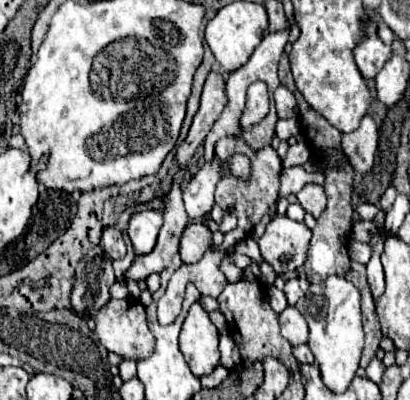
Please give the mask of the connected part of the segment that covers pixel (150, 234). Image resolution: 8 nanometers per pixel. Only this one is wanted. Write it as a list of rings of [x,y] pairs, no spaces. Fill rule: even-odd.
[[[154,210],[132,216],[128,224],[128,236],[130,236],[136,256],[144,256],[154,250],[160,226],[162,226],[162,216]]]

